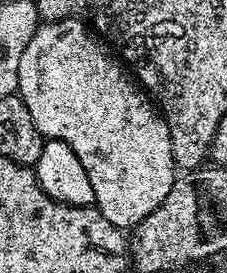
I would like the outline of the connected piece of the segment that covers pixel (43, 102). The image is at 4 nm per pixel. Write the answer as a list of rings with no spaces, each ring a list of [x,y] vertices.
[[[66,17],[64,21],[40,24],[32,32],[21,55],[17,95],[25,107],[29,107],[29,115],[33,115],[33,123],[44,138],[64,141],[73,147],[77,159],[81,159],[81,167],[85,167],[85,175],[89,175],[89,183],[93,183],[95,205],[109,223],[127,231],[130,225],[131,228],[139,226],[163,205],[165,195],[169,195],[173,187],[177,170],[166,117],[136,84],[132,74],[103,48],[104,42],[82,20]]]

